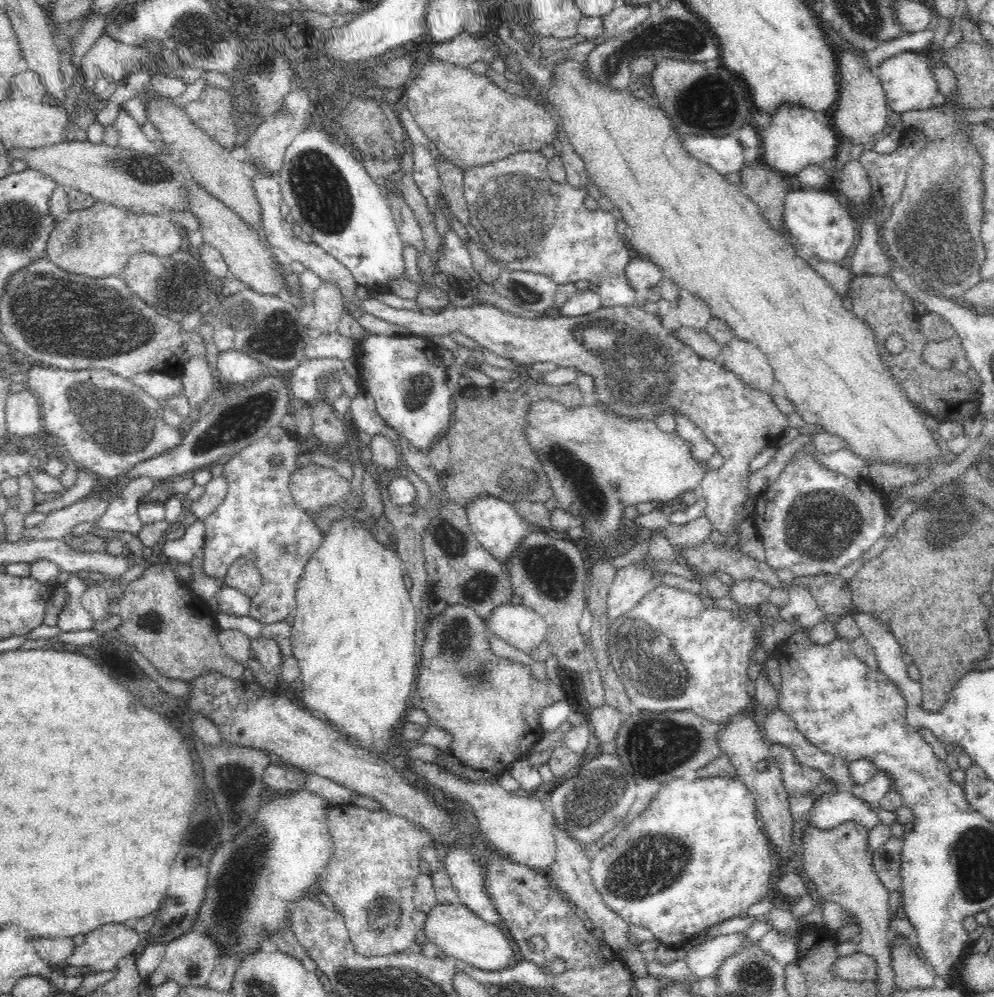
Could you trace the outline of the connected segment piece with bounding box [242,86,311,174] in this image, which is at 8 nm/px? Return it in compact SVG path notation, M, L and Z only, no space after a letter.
M293 87L284 99L281 109L271 117L266 117L257 127L255 132L246 140L246 155L243 162L247 167L252 165L255 168L261 168L265 174L279 174L282 169L285 150L296 138L300 130L304 130L310 120L310 98L308 97L308 88Z

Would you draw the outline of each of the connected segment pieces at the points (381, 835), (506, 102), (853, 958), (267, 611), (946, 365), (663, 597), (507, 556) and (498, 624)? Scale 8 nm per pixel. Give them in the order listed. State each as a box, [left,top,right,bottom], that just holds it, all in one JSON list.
[[319,803,433,957],[403,59,560,169],[831,951,878,981],[203,426,324,624],[922,335,971,373],[608,584,763,725],[464,495,530,564],[485,604,547,655]]

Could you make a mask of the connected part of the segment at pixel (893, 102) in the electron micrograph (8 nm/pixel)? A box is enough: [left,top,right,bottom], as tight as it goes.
[876,51,939,113]

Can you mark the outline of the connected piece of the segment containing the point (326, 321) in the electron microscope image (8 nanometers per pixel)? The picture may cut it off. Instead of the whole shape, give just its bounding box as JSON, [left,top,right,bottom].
[310,282,346,334]

